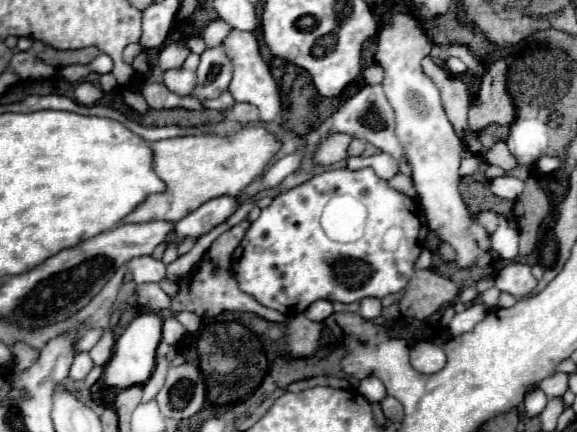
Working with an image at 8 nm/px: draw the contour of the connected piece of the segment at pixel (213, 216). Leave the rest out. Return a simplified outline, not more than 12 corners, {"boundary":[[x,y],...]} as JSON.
{"boundary":[[228,195],[206,201],[176,223],[178,241],[200,237],[226,221],[236,203]]}

